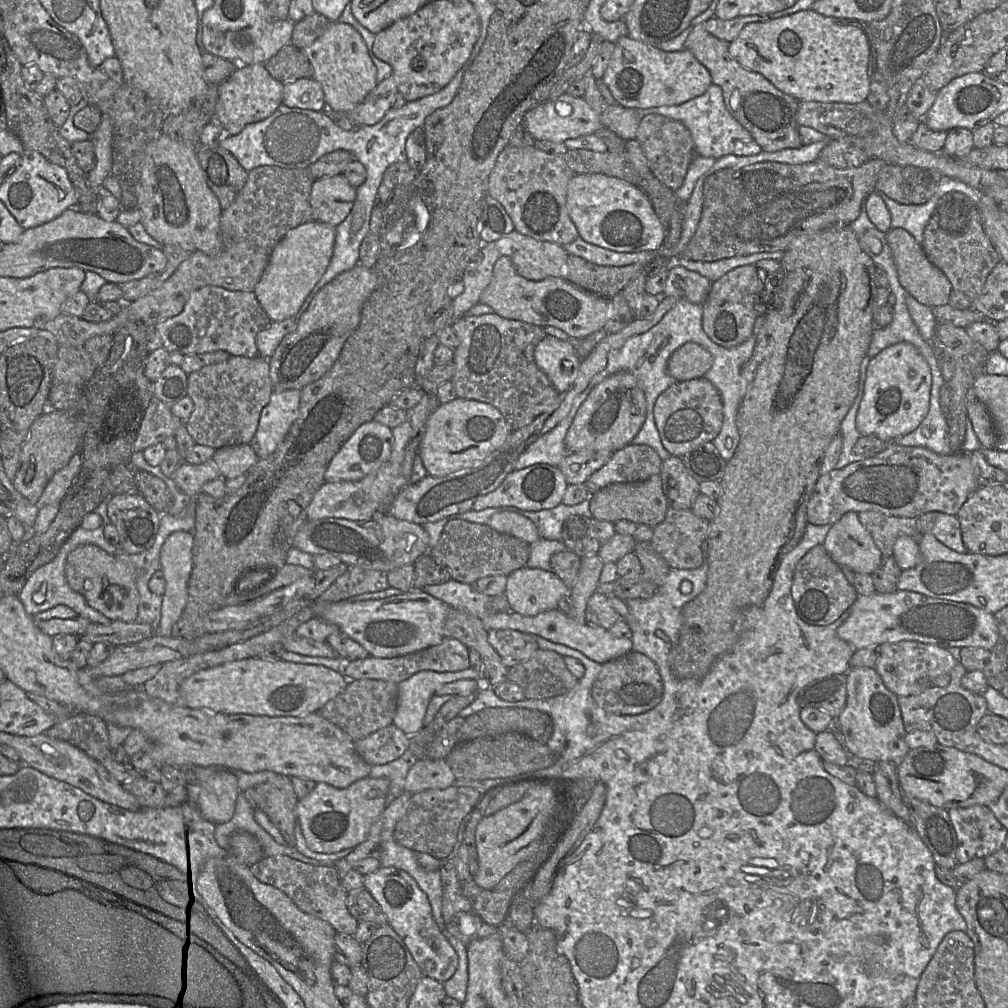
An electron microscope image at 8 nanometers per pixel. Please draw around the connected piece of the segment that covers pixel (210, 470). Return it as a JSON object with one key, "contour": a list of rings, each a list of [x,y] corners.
{"contour":[[[211,460],[198,465],[183,462],[173,474],[178,488],[191,498],[201,493],[205,483],[217,478],[219,478],[219,471]]]}

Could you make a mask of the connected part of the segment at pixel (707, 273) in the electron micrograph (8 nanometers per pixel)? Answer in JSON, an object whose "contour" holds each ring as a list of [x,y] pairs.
{"contour":[[[775,251],[759,252],[748,256],[725,258],[713,262],[701,262],[688,260],[685,258],[678,258],[675,261],[675,264],[683,266],[690,271],[695,271],[700,275],[708,278],[711,282],[714,282],[736,267],[743,265],[753,265],[757,261],[763,259],[774,259],[780,261],[782,256],[783,251]]]}

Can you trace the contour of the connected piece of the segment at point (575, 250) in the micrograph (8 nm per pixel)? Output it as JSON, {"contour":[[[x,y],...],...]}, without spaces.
{"contour":[[[578,237],[563,248],[569,255],[580,257],[593,264],[603,266],[627,266],[631,264],[650,264],[655,259],[656,252],[617,252],[601,246],[588,243]]]}

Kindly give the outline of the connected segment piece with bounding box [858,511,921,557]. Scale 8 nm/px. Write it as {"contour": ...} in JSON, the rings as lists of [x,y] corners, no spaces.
{"contour":[[[877,511],[858,513],[862,525],[870,532],[874,543],[882,553],[882,557],[893,555],[893,547],[897,538],[908,535],[920,538],[917,518],[888,516]]]}

